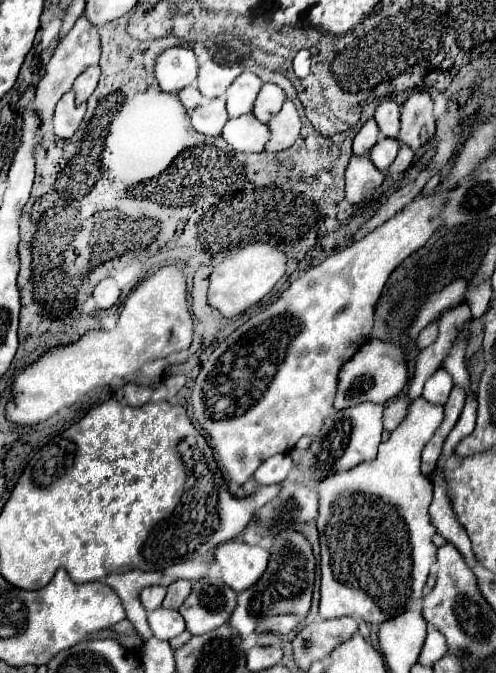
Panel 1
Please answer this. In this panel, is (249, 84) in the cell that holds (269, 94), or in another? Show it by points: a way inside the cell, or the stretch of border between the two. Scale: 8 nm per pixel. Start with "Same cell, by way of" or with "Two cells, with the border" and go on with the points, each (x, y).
Two cells, with the border (252, 112), (254, 101), (256, 100), (258, 93), (260, 92), (260, 87), (263, 85), (263, 82)

